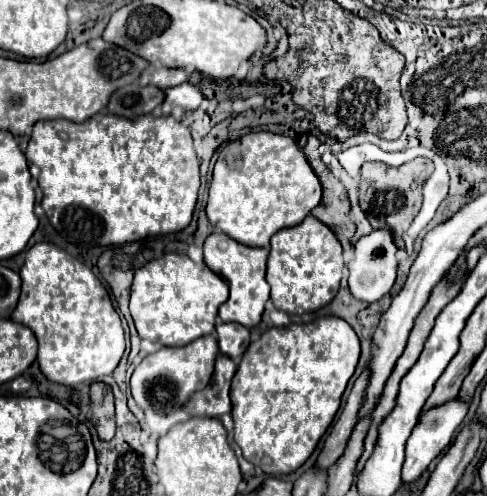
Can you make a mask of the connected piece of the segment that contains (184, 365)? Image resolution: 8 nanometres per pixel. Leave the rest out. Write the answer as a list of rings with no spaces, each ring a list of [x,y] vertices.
[[[204,336],[198,338],[182,348],[178,346],[164,346],[154,354],[148,354],[142,364],[134,370],[130,378],[130,390],[136,404],[146,410],[162,410],[162,412],[174,412],[186,406],[190,396],[198,392],[200,388],[206,388],[210,384],[212,372],[214,372],[214,360],[218,356],[218,344],[216,336]]]

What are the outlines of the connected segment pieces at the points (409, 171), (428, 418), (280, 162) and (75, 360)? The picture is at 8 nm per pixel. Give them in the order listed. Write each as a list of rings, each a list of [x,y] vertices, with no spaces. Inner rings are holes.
[[[416,158],[410,160],[398,168],[392,168],[382,162],[366,162],[362,166],[362,182],[360,182],[360,206],[366,210],[366,216],[372,224],[372,228],[390,228],[394,234],[394,242],[402,246],[402,234],[408,230],[414,216],[420,212],[422,206],[422,186],[428,180],[428,176],[434,172],[434,164],[428,158]],[[378,194],[378,204],[376,196]],[[376,218],[380,222],[376,222]]]
[[[458,396],[442,406],[436,406],[436,408],[428,408],[420,414],[420,420],[416,424],[416,428],[412,430],[410,438],[408,438],[408,444],[406,444],[406,460],[404,460],[404,466],[402,466],[402,480],[416,480],[426,468],[428,464],[450,444],[456,428],[462,424],[466,412],[468,412],[468,402],[466,400],[460,400]]]
[[[250,132],[234,142],[230,142],[218,156],[212,172],[212,184],[208,190],[206,216],[212,226],[228,234],[236,242],[252,248],[268,248],[270,236],[282,228],[300,224],[316,204],[320,204],[322,188],[310,168],[304,152],[294,144],[292,138],[274,132]]]
[[[40,242],[26,252],[20,278],[22,294],[12,320],[34,332],[42,374],[64,386],[112,374],[124,354],[124,330],[104,284],[94,272],[56,244]]]

